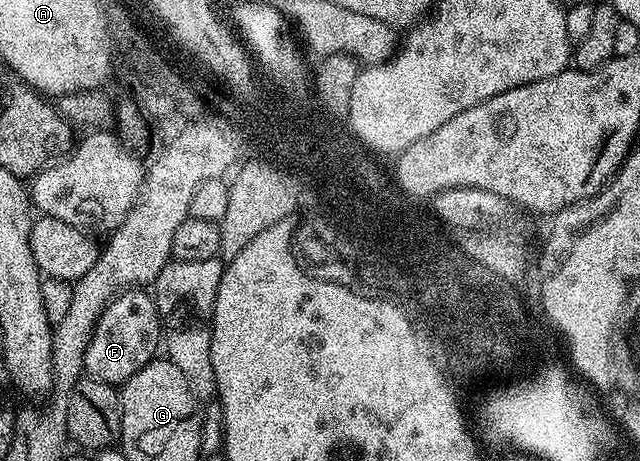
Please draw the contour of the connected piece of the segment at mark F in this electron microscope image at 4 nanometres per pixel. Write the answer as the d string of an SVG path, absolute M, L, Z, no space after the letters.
M133 287L124 293L117 293L116 298L102 311L102 315L94 327L84 356L84 373L96 381L120 387L138 371L142 371L142 367L146 367L157 356L156 348L159 345L161 348L162 345L159 308L161 309L161 306L158 304L157 298L147 288Z

